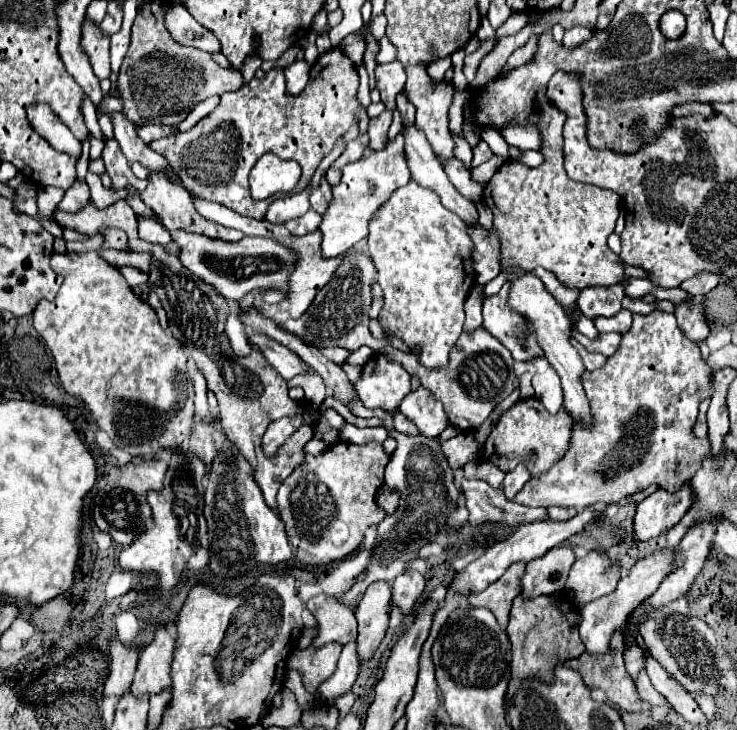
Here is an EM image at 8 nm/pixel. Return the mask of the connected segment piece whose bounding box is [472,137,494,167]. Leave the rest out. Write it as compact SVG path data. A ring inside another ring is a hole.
M480 137L478 145L474 147L474 159L472 159L472 167L478 167L480 163L488 161L492 155L494 155L494 153L492 153L492 149L490 149L490 147L488 147L488 143L486 143L486 141Z

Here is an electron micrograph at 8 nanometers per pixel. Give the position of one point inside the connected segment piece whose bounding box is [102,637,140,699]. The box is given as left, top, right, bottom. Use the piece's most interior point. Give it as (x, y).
(123, 664)

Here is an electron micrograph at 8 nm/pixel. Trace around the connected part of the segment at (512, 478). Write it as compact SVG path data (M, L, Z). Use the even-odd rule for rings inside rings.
M518 465L518 469L506 473L506 479L504 479L504 493L506 493L506 499L508 501L514 501L514 493L518 493L518 489L522 489L522 485L530 479L530 473L526 471L526 465Z

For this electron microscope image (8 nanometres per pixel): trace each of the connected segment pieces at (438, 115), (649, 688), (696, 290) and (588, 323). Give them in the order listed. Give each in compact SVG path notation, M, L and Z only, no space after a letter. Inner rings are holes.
M408 65L406 67L406 87L404 87L404 95L408 97L408 101L416 107L416 127L426 135L432 151L440 157L440 159L452 159L454 157L454 139L450 133L450 117L448 111L452 107L454 101L454 83L452 81L434 81L428 75L428 67L426 65Z
M642 673L642 675L636 679L636 687L638 687L638 695L640 695L644 701L648 701L650 705L672 709L672 705L666 701L666 697L662 697L662 695L654 689L654 685L650 683L650 679L648 679L646 673Z
M700 273L700 275L694 277L694 279L686 279L680 287L682 287L684 291L692 293L694 297L702 297L702 295L706 295L708 291L712 291L712 289L718 285L718 281L720 281L720 277L714 275L714 273Z
M577 307L575 309L575 314L578 315L578 317L575 318L576 329L591 340L597 339L600 333L594 326L593 320L582 315Z

